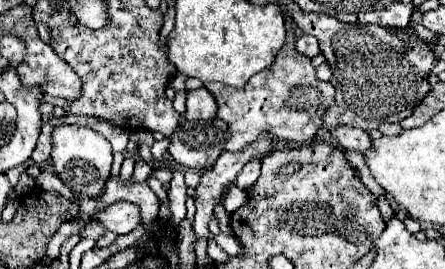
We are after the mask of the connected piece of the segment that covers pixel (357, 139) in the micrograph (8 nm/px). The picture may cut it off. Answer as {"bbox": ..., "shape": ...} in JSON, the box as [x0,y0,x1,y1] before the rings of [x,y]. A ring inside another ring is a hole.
{"bbox":[330,126,370,152],"shape":[[[336,126],[330,130],[330,134],[338,140],[338,144],[342,148],[350,148],[350,150],[358,150],[358,152],[366,152],[370,150],[370,136],[368,132],[360,130],[360,128],[354,128],[354,126]]]}

